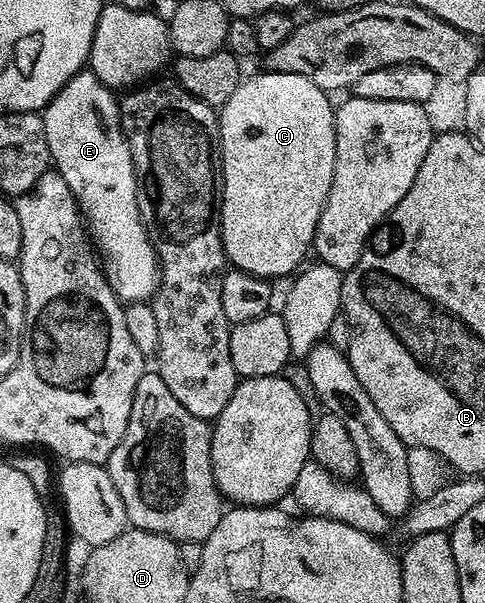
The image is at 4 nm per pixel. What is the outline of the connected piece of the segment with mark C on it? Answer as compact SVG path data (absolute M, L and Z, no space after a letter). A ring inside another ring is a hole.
M259 70L248 80L247 77L240 79L229 102L218 109L221 153L219 213L223 249L231 268L274 281L275 276L290 277L303 264L307 252L309 256L321 210L329 198L329 186L333 186L335 108L331 100L328 93L313 86L313 82L301 74Z

